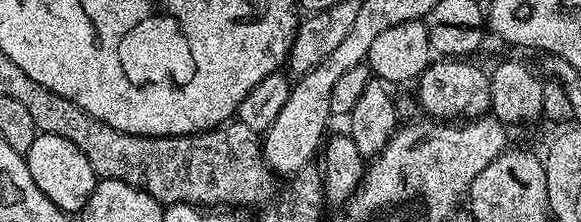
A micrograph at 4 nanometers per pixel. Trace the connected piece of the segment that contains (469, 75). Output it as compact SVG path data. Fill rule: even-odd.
M437 58L428 64L415 81L417 100L425 110L426 117L442 122L464 122L476 120L492 109L489 72L473 62L469 58Z

